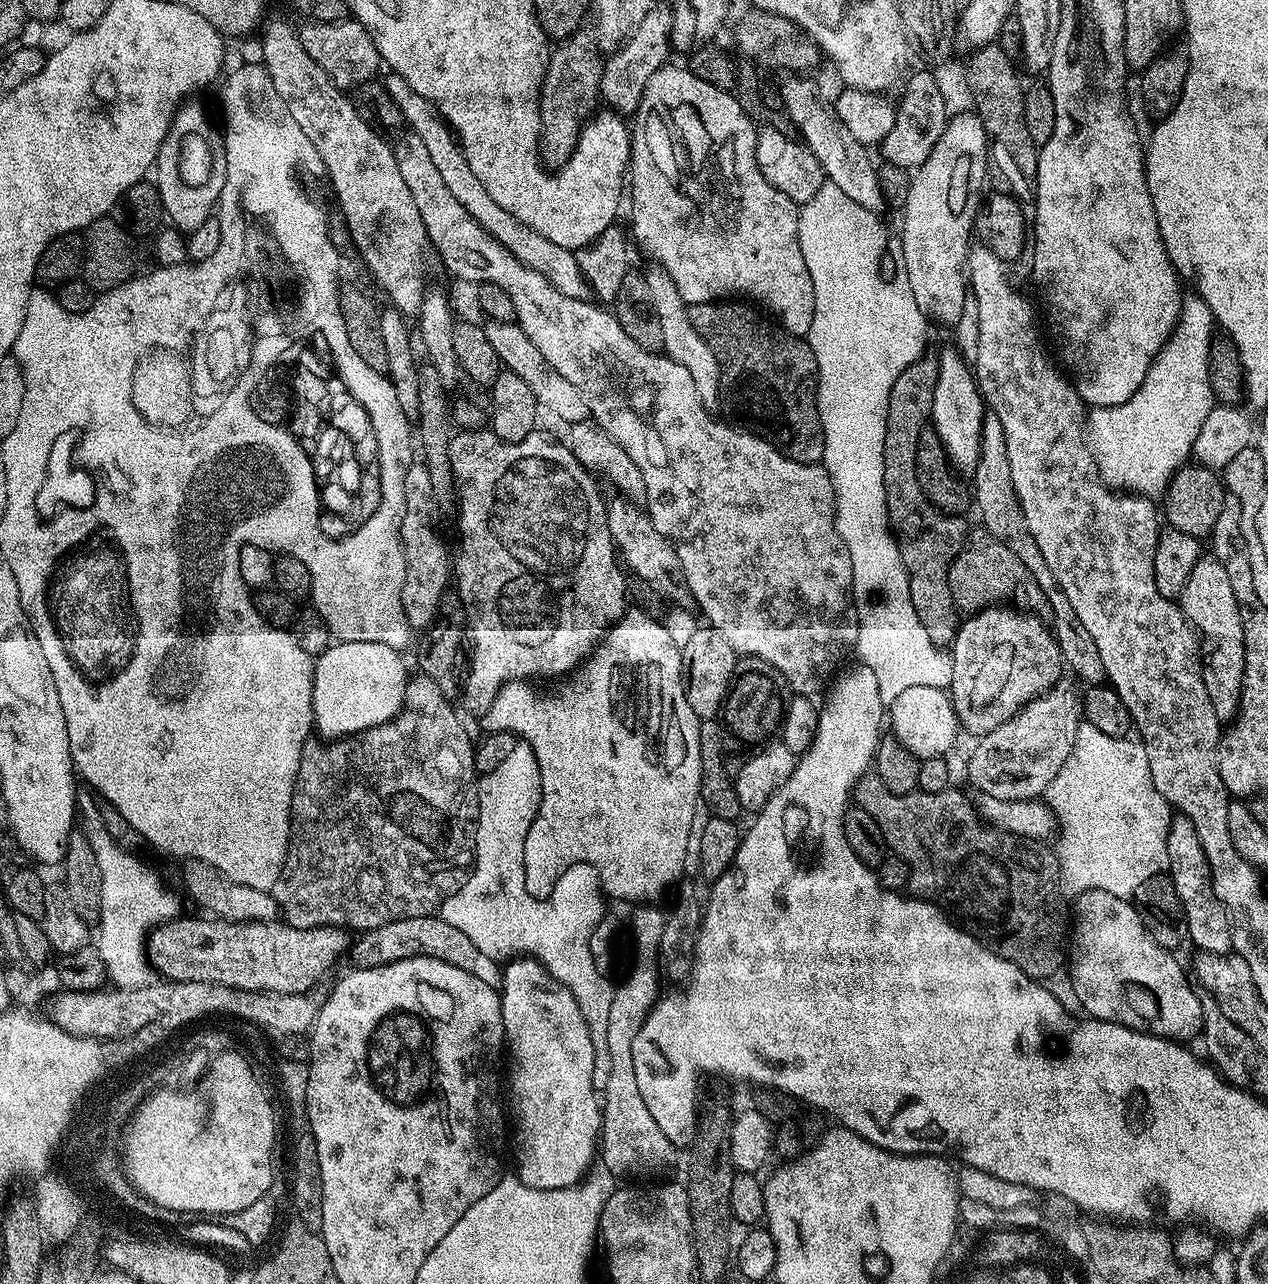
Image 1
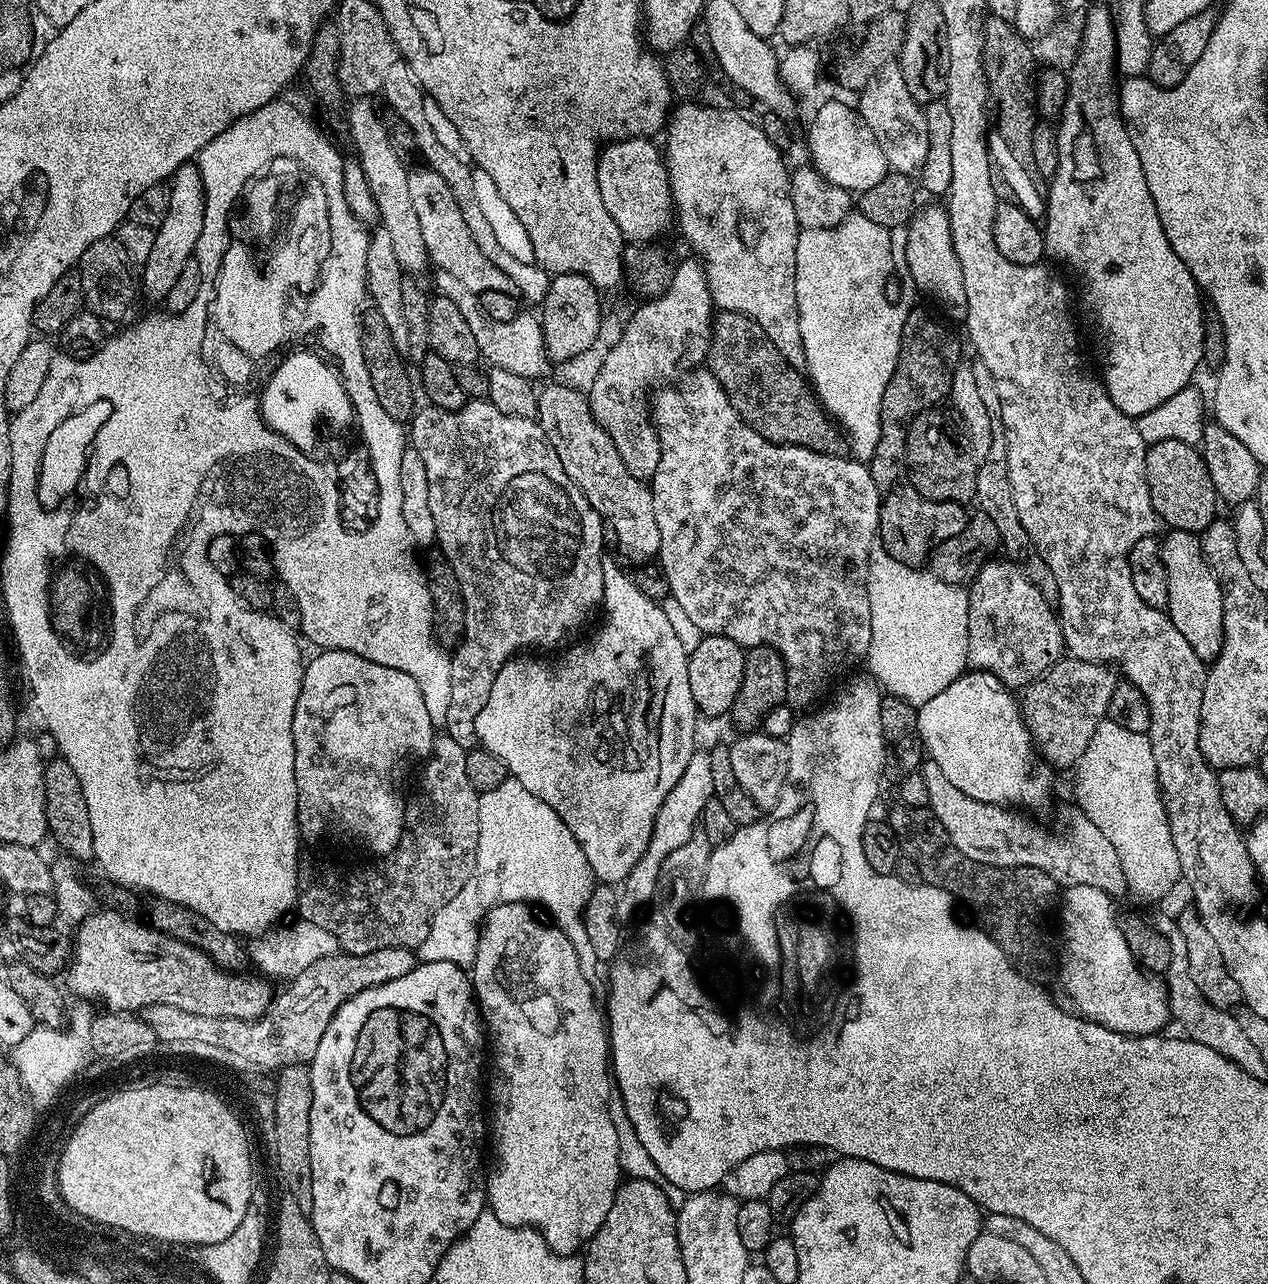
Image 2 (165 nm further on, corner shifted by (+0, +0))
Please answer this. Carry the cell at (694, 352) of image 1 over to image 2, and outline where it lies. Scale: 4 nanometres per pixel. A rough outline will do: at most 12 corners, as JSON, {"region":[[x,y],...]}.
{"region":[[648,138],[605,143],[598,194],[628,242],[673,227],[668,167]]}

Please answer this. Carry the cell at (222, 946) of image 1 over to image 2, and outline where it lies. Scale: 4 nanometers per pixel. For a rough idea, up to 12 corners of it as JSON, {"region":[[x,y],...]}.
{"region":[[120,912],[75,929],[68,992],[258,1020],[267,979]]}

